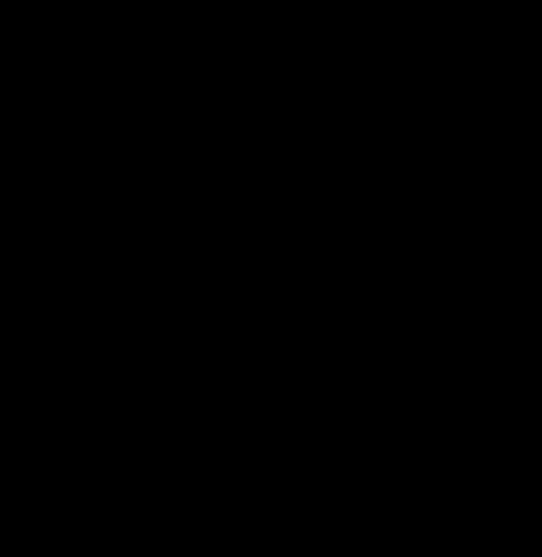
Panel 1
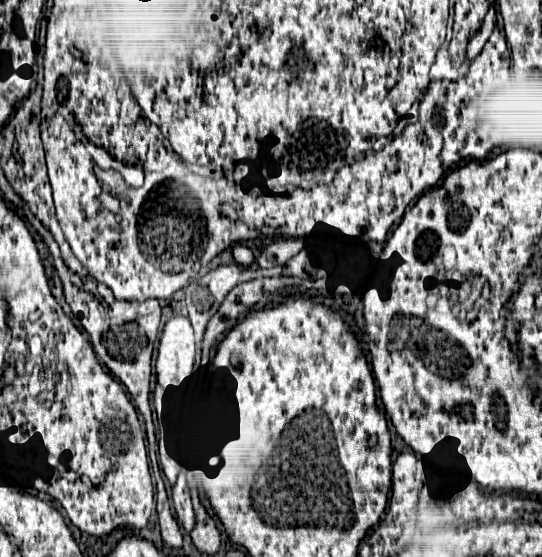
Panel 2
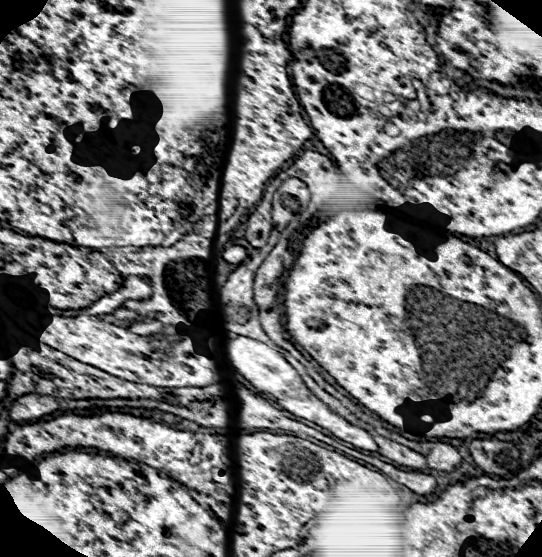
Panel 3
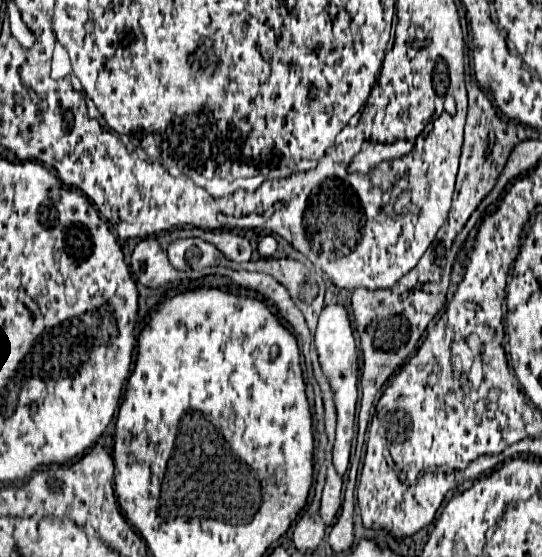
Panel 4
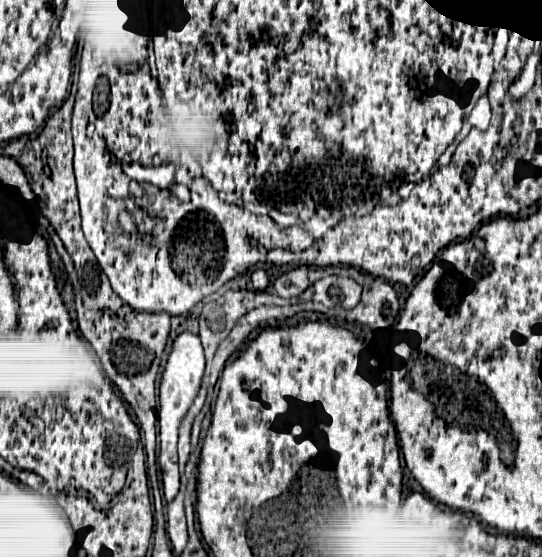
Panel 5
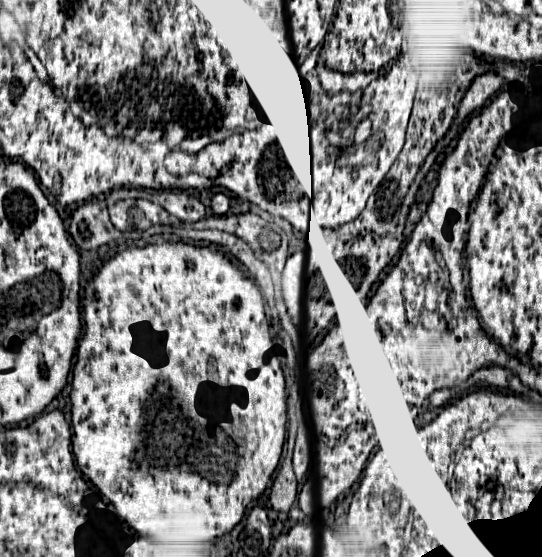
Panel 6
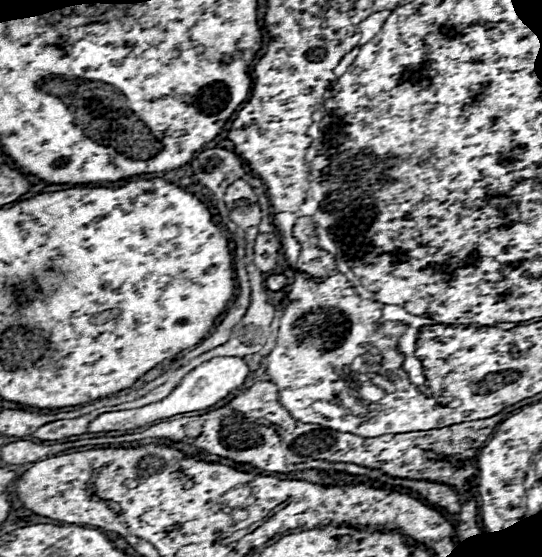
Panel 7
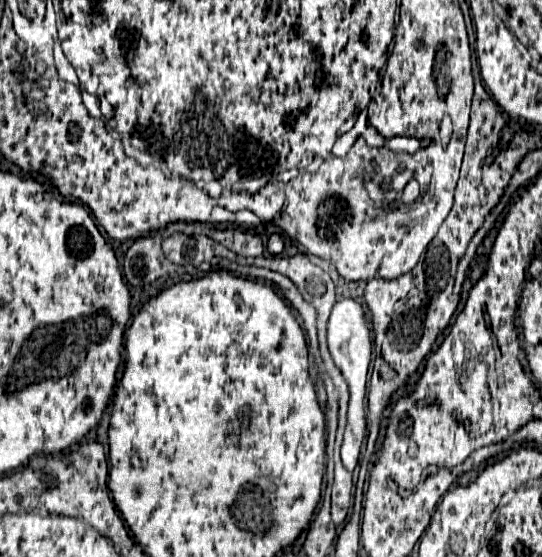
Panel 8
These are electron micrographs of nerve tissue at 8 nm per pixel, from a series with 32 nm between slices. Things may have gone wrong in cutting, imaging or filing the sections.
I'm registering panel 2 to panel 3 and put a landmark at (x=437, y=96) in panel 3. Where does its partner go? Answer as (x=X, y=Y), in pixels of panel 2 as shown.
(x=487, y=316)

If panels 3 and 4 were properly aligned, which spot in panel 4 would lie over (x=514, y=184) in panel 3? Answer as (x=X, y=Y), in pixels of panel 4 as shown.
(x=44, y=427)

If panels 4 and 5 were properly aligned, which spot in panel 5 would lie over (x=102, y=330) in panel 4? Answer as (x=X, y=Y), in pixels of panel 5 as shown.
(x=420, y=376)

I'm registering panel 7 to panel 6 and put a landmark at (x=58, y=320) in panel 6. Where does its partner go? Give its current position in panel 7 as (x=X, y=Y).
(x=114, y=163)

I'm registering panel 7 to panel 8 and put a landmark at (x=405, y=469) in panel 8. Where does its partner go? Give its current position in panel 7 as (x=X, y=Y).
(x=110, y=483)

